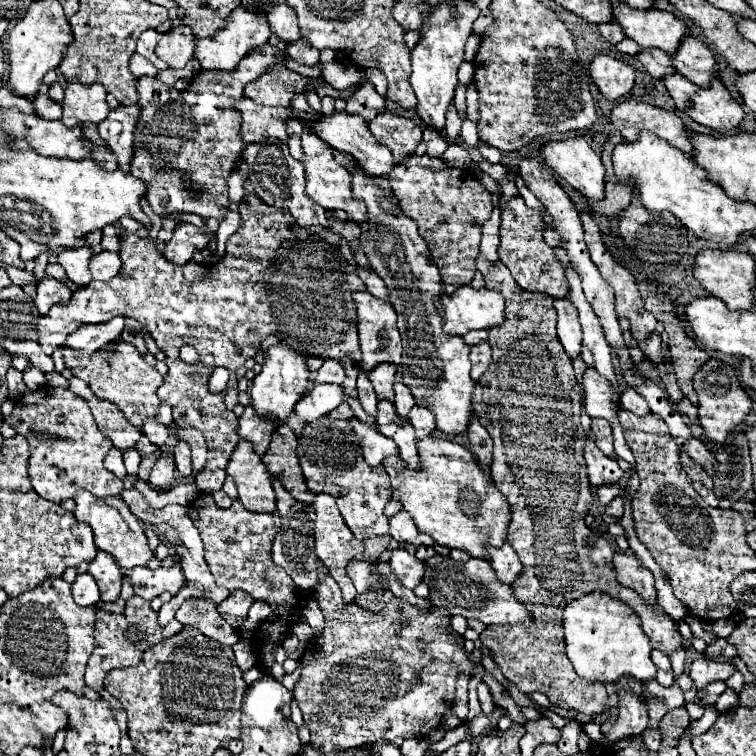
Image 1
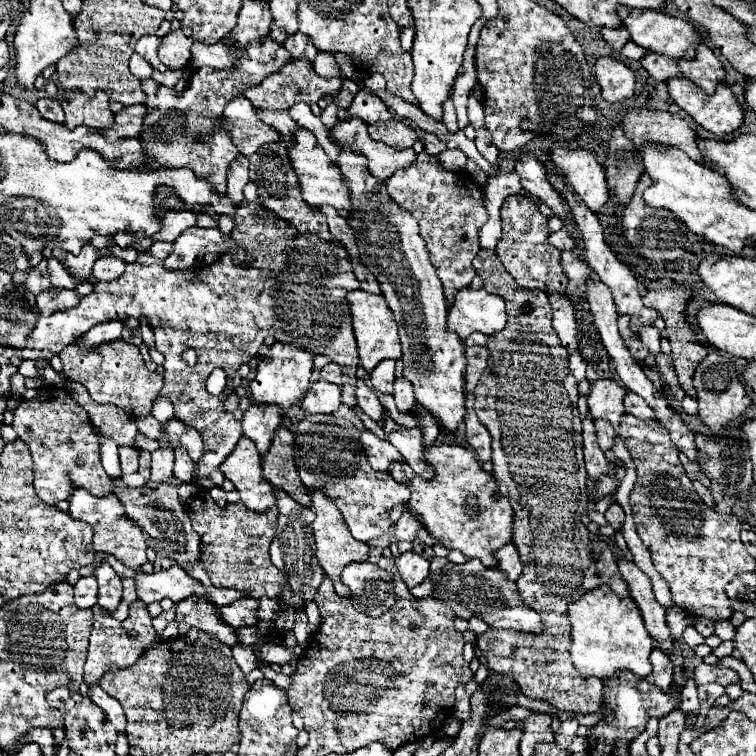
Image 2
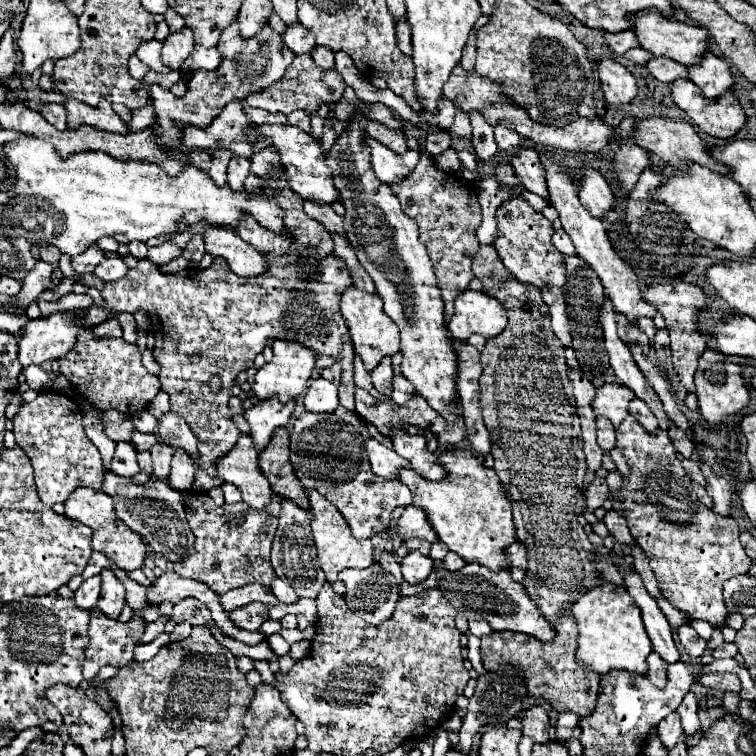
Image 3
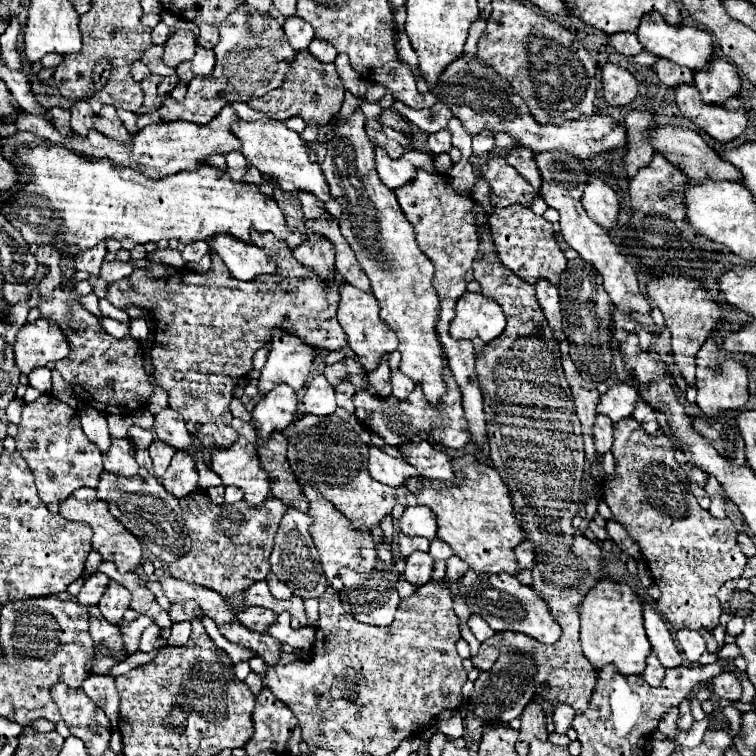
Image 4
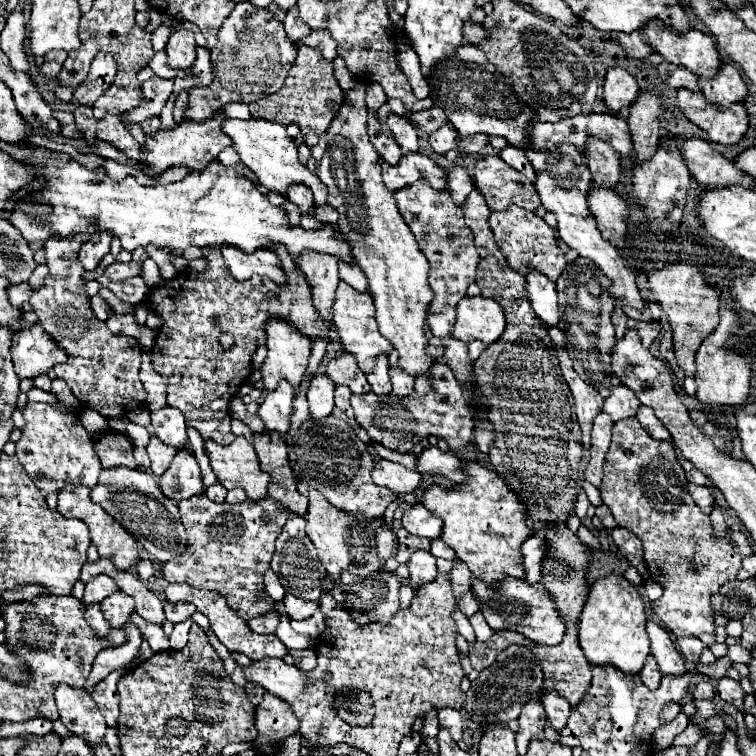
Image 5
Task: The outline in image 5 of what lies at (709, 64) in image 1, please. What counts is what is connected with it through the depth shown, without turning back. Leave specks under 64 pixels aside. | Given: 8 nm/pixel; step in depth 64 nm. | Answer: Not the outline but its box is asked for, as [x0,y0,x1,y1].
[698,64,748,108]

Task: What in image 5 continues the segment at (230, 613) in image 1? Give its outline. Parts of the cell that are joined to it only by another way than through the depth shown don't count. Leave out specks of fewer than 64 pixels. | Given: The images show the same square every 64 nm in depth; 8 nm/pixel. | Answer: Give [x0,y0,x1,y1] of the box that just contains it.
[248,610,280,634]

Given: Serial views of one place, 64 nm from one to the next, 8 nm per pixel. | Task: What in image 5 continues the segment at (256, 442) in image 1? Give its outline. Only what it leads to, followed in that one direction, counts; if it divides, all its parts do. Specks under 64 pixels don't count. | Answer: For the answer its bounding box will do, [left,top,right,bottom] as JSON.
[258,380,296,434]

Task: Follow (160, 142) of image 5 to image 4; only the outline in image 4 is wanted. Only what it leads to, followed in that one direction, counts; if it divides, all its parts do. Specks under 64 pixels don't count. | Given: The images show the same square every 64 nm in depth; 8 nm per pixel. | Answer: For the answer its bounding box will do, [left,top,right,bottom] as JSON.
[12,104,240,178]

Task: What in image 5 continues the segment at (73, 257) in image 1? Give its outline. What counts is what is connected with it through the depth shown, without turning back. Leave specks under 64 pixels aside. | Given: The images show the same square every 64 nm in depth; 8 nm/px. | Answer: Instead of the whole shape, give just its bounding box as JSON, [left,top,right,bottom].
[80,232,112,272]

